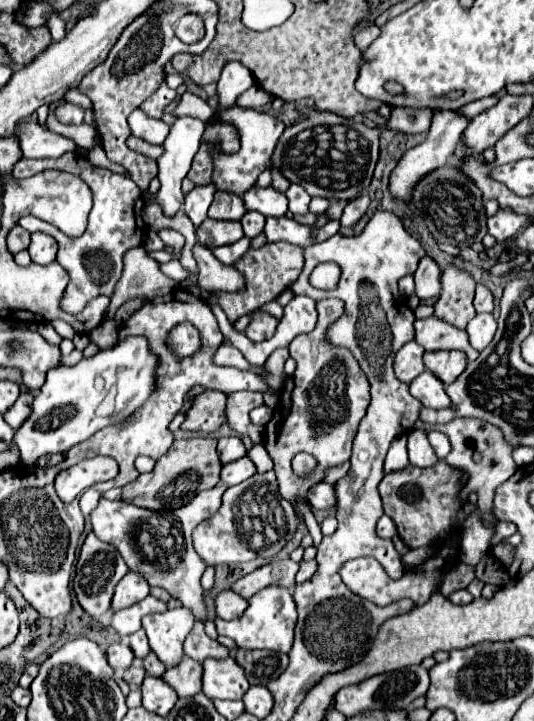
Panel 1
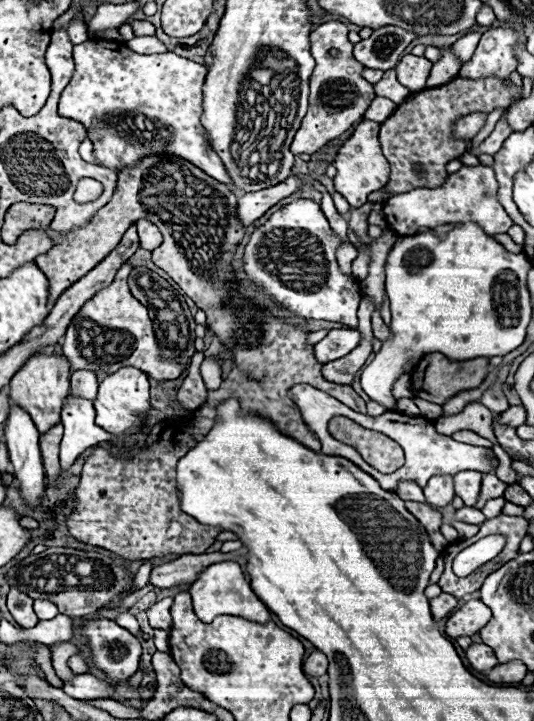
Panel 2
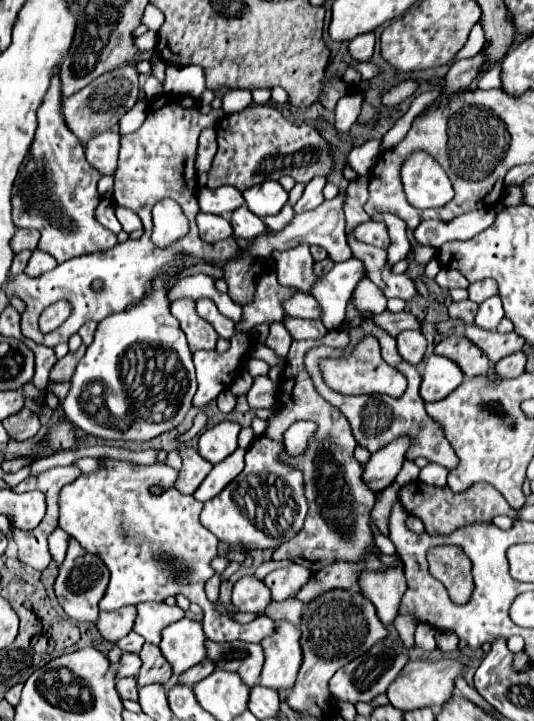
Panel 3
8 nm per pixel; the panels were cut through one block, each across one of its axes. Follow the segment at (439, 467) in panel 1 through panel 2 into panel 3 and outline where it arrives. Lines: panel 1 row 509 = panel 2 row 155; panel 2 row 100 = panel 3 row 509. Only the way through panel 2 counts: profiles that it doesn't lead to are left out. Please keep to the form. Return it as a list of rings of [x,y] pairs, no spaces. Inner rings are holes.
[[[414,480],[400,488],[398,500],[410,516],[418,516],[424,522],[428,534],[448,534],[460,526],[468,526],[474,522],[490,522],[498,514],[506,514],[512,520],[518,520],[516,510],[512,510],[504,496],[486,482],[476,482],[468,490],[456,494],[448,486],[428,486],[420,480]]]

